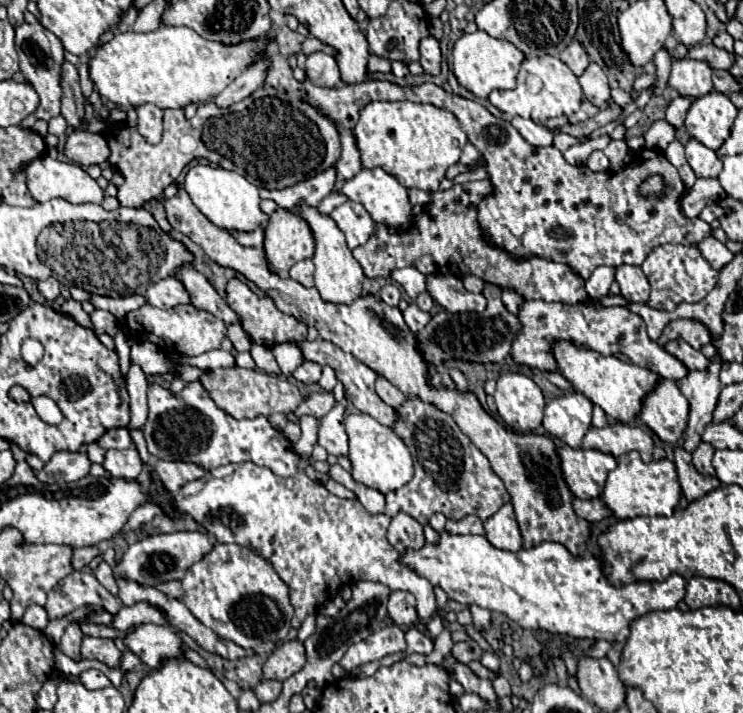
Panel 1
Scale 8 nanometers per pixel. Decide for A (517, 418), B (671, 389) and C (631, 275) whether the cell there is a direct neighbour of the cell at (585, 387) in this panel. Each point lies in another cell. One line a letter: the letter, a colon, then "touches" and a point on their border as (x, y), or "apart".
A: apart
B: touches (646, 394)
C: apart

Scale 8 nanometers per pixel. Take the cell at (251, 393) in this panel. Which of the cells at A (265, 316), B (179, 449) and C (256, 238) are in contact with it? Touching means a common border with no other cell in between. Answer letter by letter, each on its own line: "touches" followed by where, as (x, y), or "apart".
A: apart
B: touches (224, 411)
C: apart

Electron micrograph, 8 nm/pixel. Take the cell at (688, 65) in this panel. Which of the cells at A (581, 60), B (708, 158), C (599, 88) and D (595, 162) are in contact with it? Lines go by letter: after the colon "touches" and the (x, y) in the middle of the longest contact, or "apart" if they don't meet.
A: apart
B: apart
C: apart
D: apart

